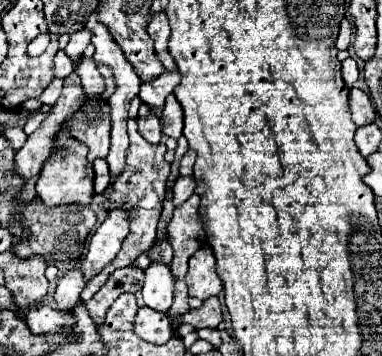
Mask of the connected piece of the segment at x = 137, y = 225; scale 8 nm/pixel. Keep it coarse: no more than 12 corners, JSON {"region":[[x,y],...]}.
{"region":[[128,118],[124,172],[104,192],[108,210],[126,208],[130,234],[118,256],[86,282],[88,302],[116,268],[156,240],[170,164]]}

